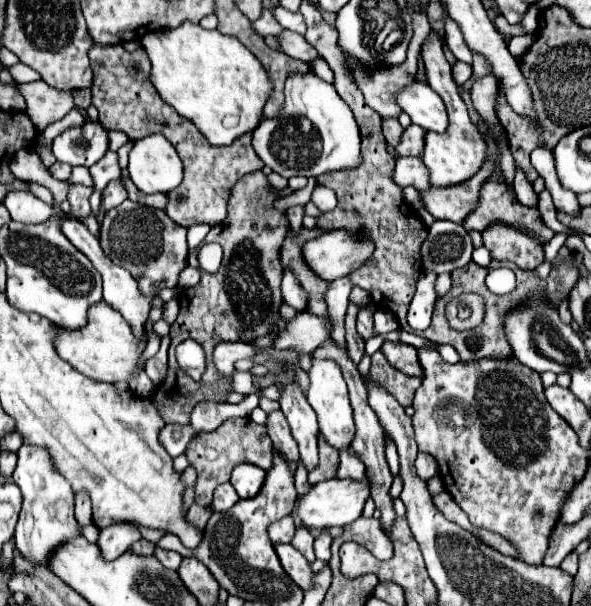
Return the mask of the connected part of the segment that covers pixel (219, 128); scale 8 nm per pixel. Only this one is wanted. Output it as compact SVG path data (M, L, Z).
M184 22L166 32L150 32L140 44L152 62L150 78L158 94L180 116L192 120L210 144L228 146L258 126L272 82L258 58L240 40Z

